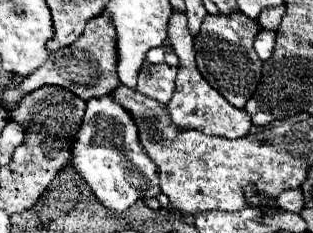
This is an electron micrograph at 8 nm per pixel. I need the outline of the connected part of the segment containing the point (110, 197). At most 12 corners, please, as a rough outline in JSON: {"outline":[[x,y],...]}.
{"outline":[[87,101],[69,163],[107,209],[161,193],[133,119]]}

